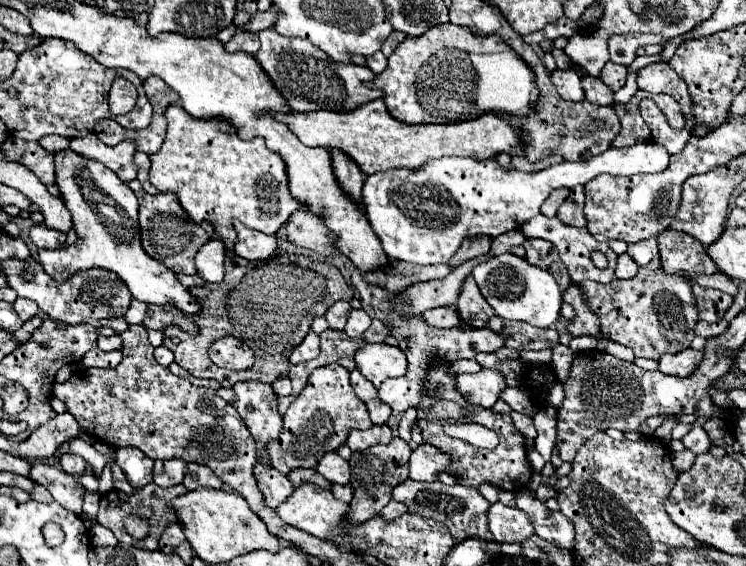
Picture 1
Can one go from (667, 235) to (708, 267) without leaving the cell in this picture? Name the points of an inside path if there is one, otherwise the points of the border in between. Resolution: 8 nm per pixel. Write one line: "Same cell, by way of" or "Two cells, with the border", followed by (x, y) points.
Same cell, by way of (690, 250)

